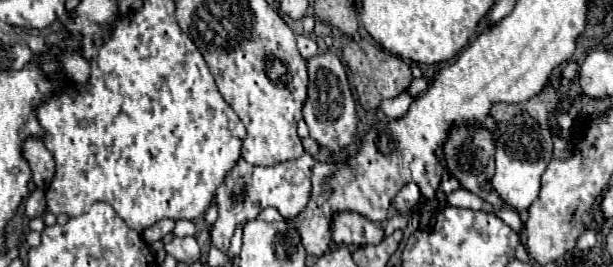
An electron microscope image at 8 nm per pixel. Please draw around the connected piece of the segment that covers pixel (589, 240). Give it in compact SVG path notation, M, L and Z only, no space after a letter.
M593 227L585 229L583 235L581 235L581 237L577 239L577 243L575 243L576 248L581 251L589 251L589 249L595 245L595 241L597 241L597 239L595 239L595 233L597 233L597 231L595 231Z

